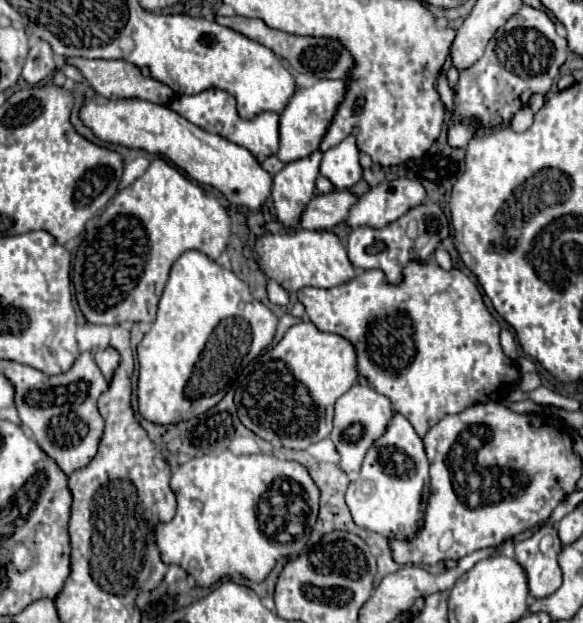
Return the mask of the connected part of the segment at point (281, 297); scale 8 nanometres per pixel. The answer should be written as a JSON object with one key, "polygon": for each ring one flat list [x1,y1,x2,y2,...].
{"polygon":[[273,280,267,282,267,296,269,296,269,300,271,300,273,304,279,304,279,306,287,306,287,302,289,302,287,290,281,288,279,284,275,284]]}

